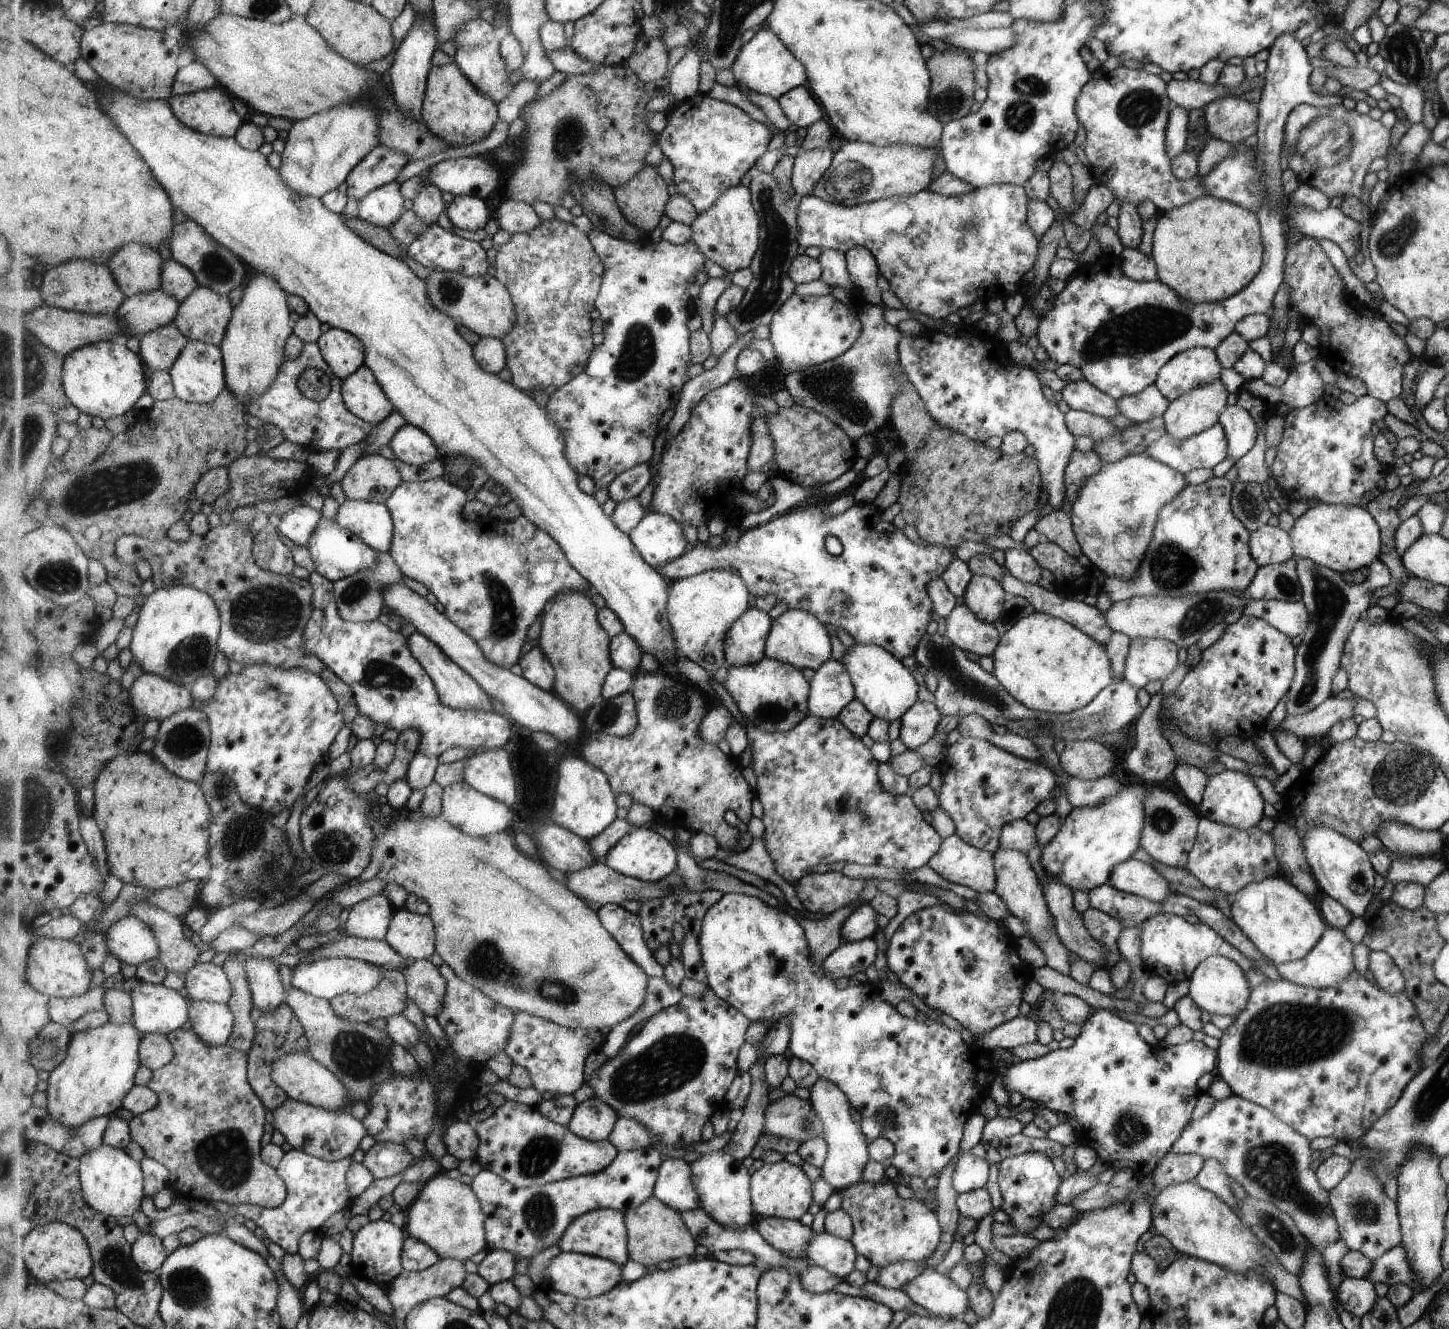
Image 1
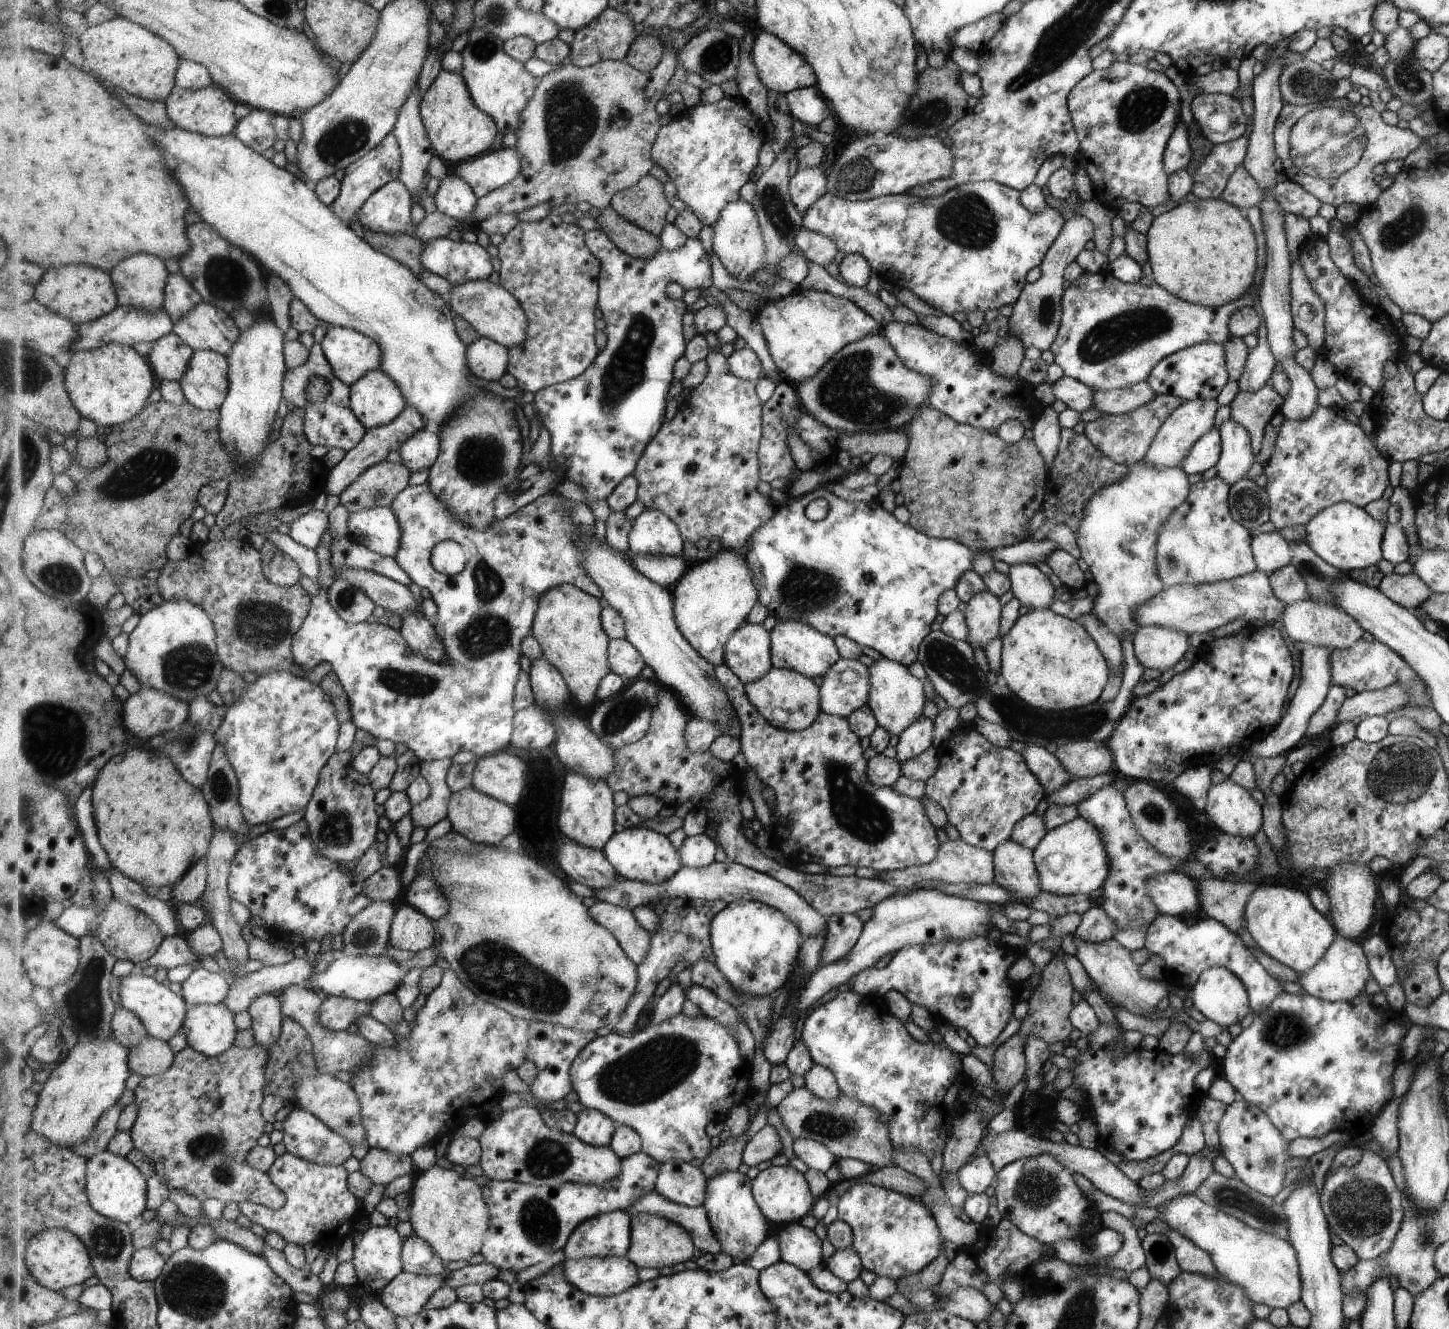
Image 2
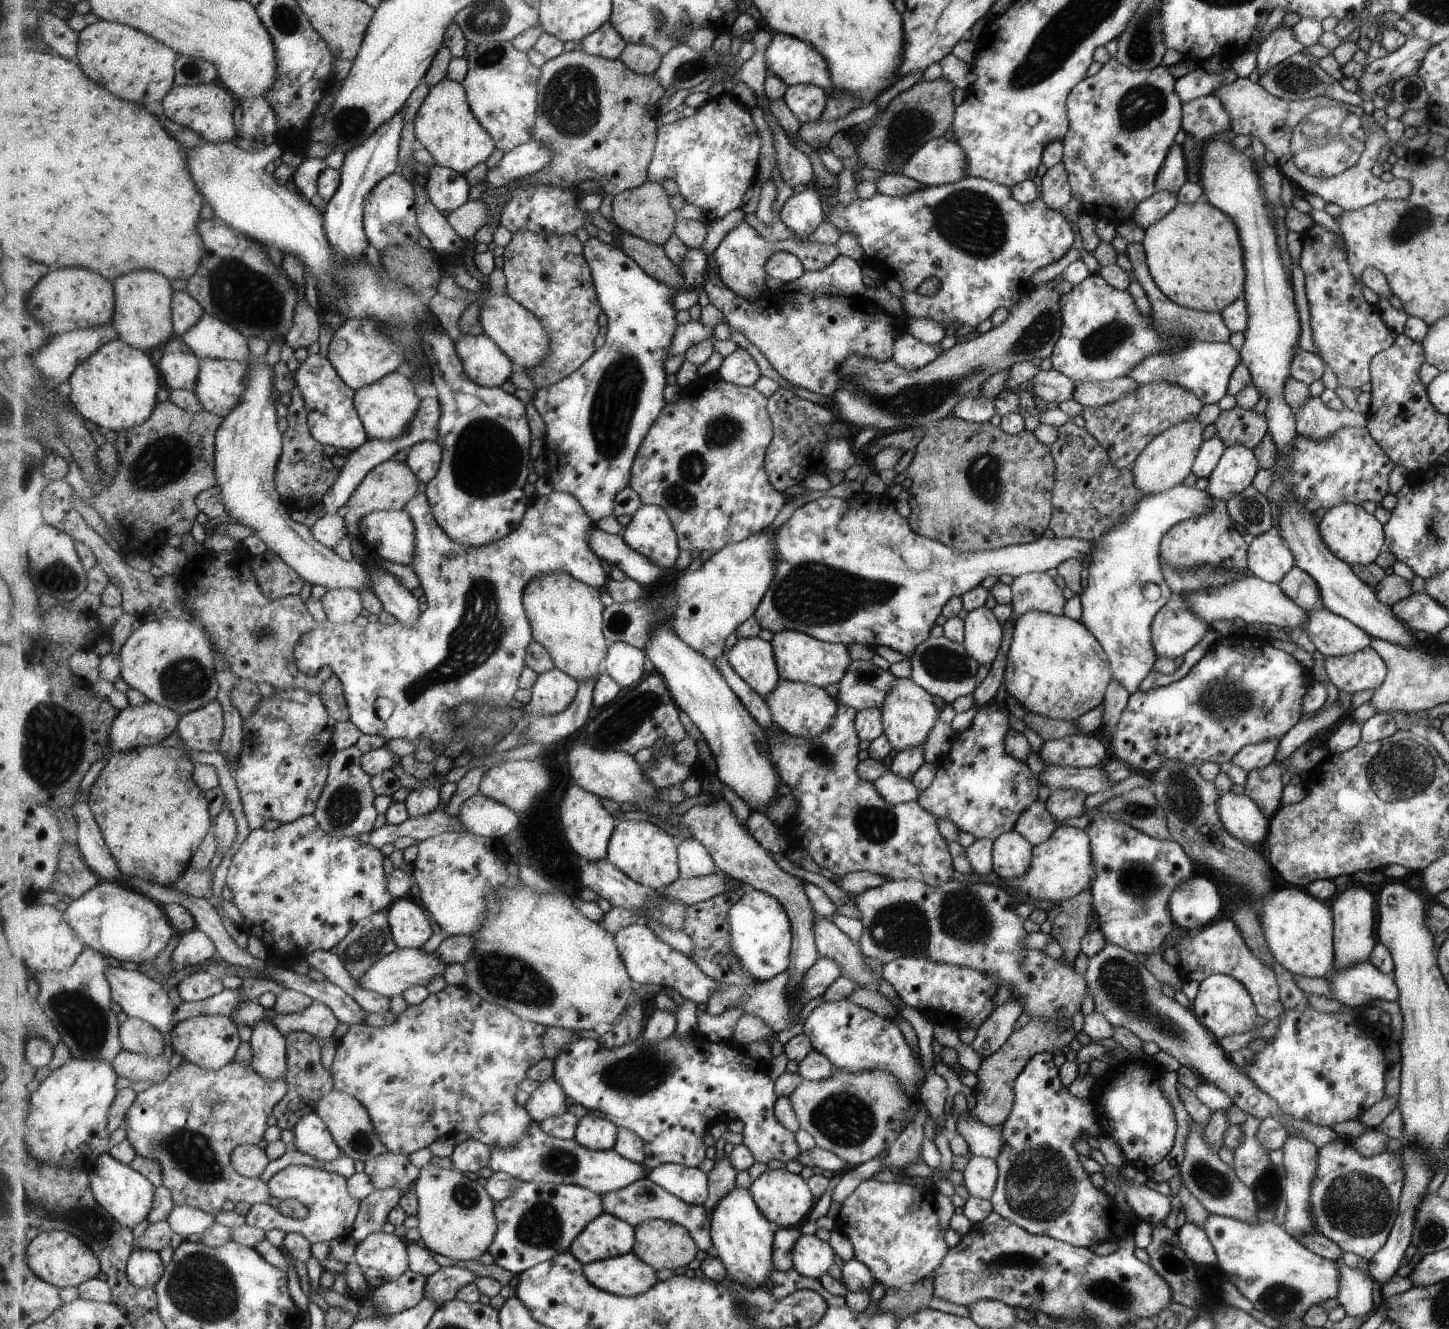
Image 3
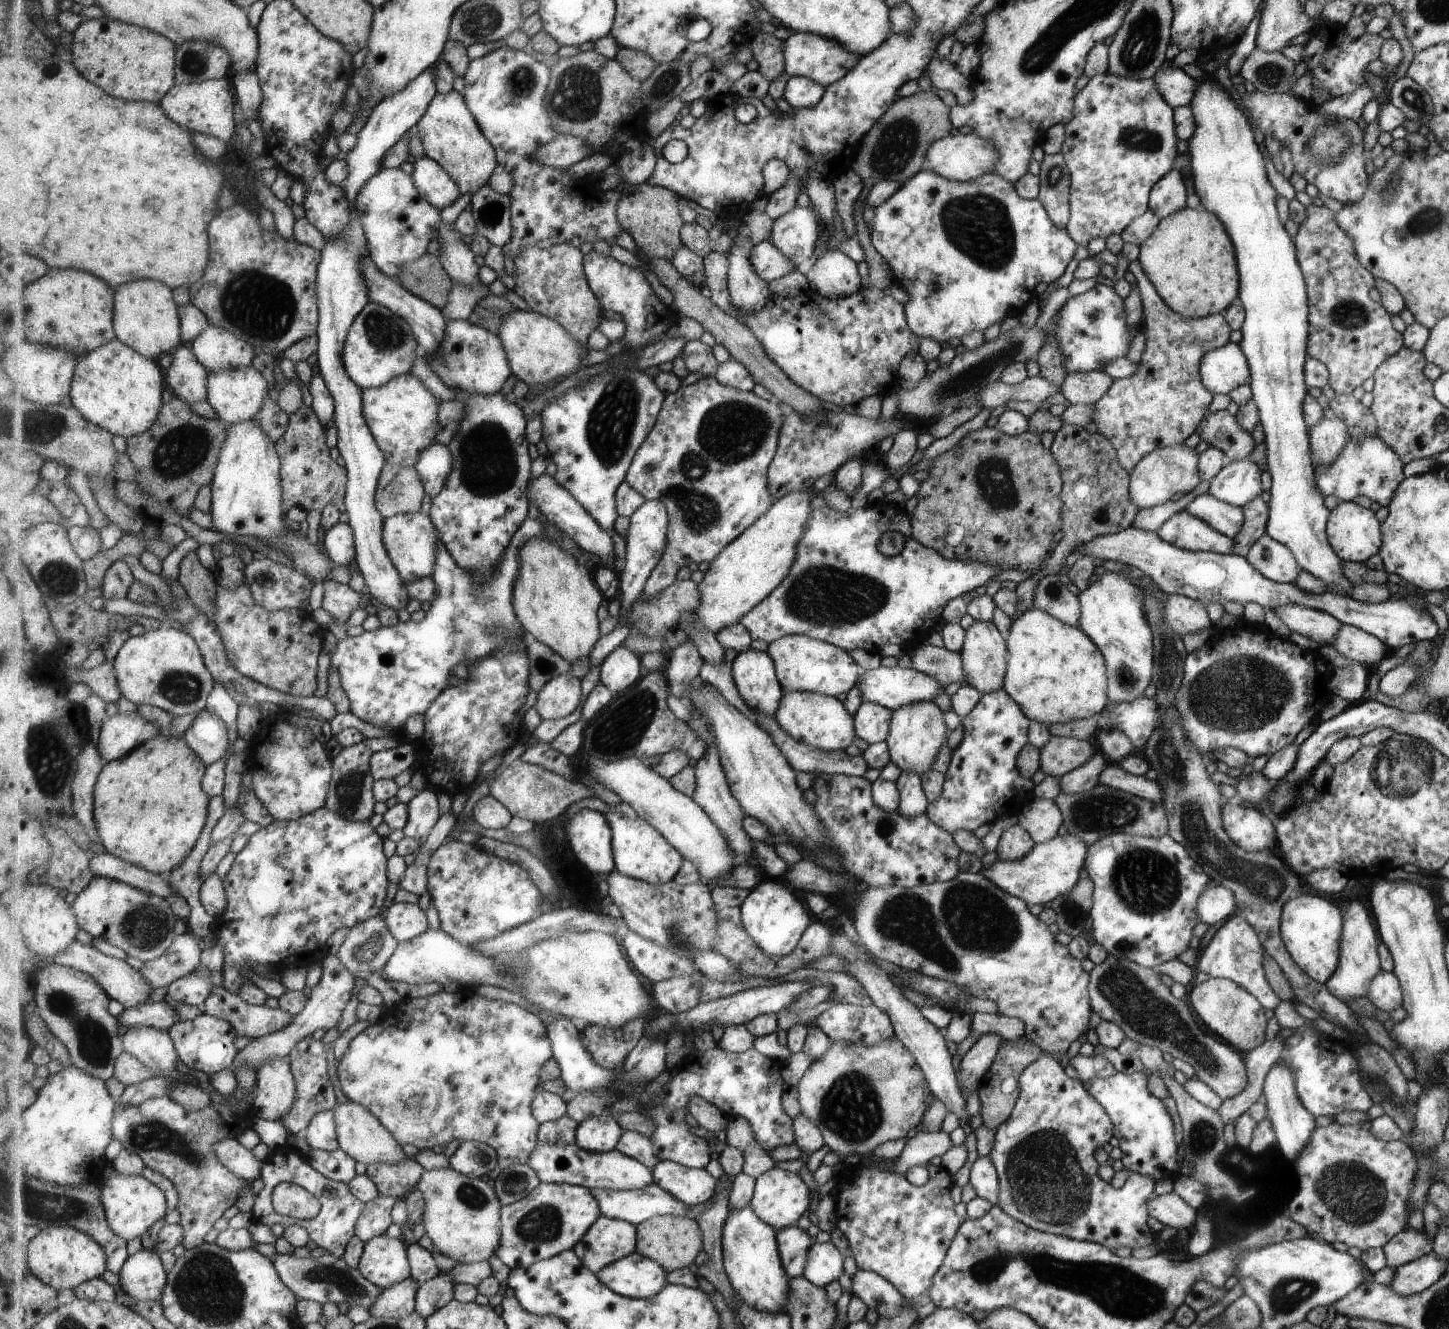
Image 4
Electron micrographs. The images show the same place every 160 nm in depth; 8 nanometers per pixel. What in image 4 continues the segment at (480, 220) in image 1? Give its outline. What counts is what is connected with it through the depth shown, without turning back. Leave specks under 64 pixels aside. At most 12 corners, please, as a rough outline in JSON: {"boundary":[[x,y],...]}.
{"boundary":[[426,155],[411,176],[420,195],[437,210],[462,194],[449,172]]}

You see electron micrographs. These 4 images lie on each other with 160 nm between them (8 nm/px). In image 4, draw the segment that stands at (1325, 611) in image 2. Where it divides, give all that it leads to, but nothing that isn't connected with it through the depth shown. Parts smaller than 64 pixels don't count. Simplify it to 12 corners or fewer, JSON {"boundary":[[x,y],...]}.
{"boundary":[[1341,623],[1327,646],[1373,669],[1391,651],[1375,636]]}

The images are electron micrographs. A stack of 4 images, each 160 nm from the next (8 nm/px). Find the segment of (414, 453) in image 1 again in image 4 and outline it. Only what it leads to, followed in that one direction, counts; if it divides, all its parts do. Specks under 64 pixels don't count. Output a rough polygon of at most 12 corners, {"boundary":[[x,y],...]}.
{"boundary":[[442,443],[421,450],[416,465],[426,493],[435,498],[453,471]]}

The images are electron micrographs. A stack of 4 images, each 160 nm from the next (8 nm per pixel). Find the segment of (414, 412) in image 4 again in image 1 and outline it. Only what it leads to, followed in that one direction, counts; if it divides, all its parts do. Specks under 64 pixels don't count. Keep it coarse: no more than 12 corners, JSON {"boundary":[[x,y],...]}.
{"boundary":[[367,365],[343,381],[349,410],[378,425],[396,410]]}

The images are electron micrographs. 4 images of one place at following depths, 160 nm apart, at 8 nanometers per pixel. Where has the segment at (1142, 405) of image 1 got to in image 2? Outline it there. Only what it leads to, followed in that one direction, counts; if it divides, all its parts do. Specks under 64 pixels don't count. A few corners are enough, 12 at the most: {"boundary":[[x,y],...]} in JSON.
{"boundary":[[1147,381],[1093,390],[1092,406],[1108,415],[1132,412],[1155,397]]}

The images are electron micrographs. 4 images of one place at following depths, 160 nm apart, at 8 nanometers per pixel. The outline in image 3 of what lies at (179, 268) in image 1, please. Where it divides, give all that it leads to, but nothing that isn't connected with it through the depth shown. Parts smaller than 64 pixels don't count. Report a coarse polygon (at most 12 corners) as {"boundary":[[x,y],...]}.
{"boundary":[[175,291],[174,334],[180,338],[205,314],[188,291]]}

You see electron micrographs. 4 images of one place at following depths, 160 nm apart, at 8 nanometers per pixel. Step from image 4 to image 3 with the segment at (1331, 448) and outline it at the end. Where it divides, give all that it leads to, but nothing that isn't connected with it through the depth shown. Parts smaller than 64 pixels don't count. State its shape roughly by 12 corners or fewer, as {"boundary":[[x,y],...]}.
{"boundary":[[1308,396],[1295,411],[1302,437],[1323,440],[1341,427],[1365,427],[1366,414],[1328,409]]}

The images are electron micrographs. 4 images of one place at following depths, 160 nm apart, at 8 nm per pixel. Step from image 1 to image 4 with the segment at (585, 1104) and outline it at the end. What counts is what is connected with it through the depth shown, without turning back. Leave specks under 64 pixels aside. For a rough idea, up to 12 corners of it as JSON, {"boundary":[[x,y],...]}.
{"boundary":[[611,1114],[585,1120],[576,1144],[588,1152],[616,1150],[624,1130]]}

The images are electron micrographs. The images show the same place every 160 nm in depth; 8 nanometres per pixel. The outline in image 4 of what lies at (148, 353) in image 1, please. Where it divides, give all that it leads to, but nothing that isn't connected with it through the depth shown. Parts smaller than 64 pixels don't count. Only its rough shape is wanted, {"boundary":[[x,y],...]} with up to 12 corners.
{"boundary":[[180,345],[165,371],[168,389],[189,405],[208,399],[209,371]]}

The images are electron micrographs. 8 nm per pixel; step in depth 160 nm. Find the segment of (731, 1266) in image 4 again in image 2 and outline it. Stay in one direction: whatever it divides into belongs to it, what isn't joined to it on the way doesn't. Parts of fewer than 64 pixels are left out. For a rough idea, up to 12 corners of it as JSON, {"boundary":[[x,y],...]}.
{"boundary":[[725,1171],[708,1181],[704,1207],[735,1265],[776,1228],[753,1180]]}

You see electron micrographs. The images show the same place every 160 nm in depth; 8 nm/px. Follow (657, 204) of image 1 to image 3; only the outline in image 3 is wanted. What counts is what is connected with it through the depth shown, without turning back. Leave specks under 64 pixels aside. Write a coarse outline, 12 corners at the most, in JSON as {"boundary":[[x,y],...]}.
{"boundary":[[646,180],[614,197],[621,232],[657,246],[679,219],[666,188]]}

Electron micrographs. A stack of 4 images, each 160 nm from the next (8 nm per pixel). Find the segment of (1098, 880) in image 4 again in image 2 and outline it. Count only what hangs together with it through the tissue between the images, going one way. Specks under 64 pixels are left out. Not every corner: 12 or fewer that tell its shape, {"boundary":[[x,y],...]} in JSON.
{"boundary":[[1113,782],[1075,806],[1101,831],[1097,906],[1114,934],[1159,914],[1147,881],[1179,861],[1141,838]]}

